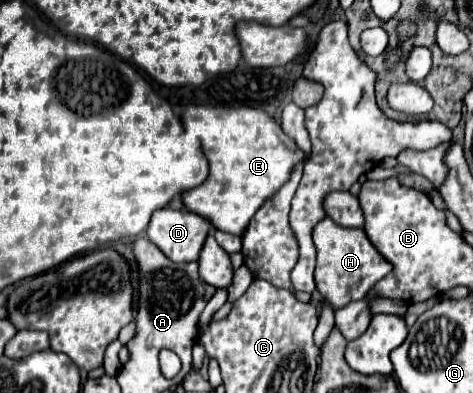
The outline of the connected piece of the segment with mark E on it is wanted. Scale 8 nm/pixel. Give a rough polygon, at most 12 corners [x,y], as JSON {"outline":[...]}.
{"outline":[[176,104],[207,179],[181,193],[241,237],[305,153],[261,109]]}

